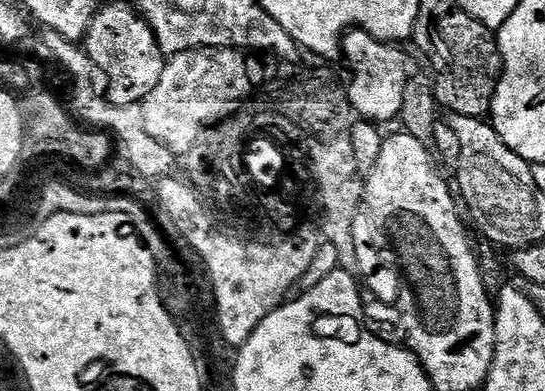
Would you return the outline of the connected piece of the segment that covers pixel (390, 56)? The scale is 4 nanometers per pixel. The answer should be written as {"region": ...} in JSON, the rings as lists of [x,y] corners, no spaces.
{"region":[[[353,29],[342,40],[343,58],[356,63],[352,67],[352,83],[347,84],[348,96],[352,102],[353,112],[376,125],[383,125],[397,118],[403,105],[403,93],[410,76],[409,69],[404,68],[404,55],[401,48],[380,42],[365,31]]]}

